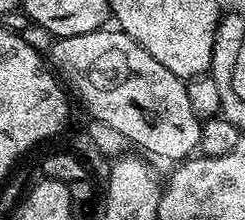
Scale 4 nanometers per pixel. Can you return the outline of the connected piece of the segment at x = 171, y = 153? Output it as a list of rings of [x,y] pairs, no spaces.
[[[101,28],[88,34],[55,39],[50,52],[48,51],[48,60],[53,71],[69,89],[76,90],[93,119],[115,127],[131,145],[136,144],[154,156],[174,160],[173,162],[191,157],[197,151],[202,124],[188,101],[187,83],[157,62],[156,58],[125,32],[116,28],[108,29]]]

